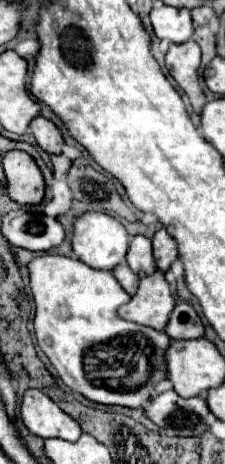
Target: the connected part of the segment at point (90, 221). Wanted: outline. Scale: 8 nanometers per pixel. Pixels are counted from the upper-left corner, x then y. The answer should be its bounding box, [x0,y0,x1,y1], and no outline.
[71,212,129,270]

